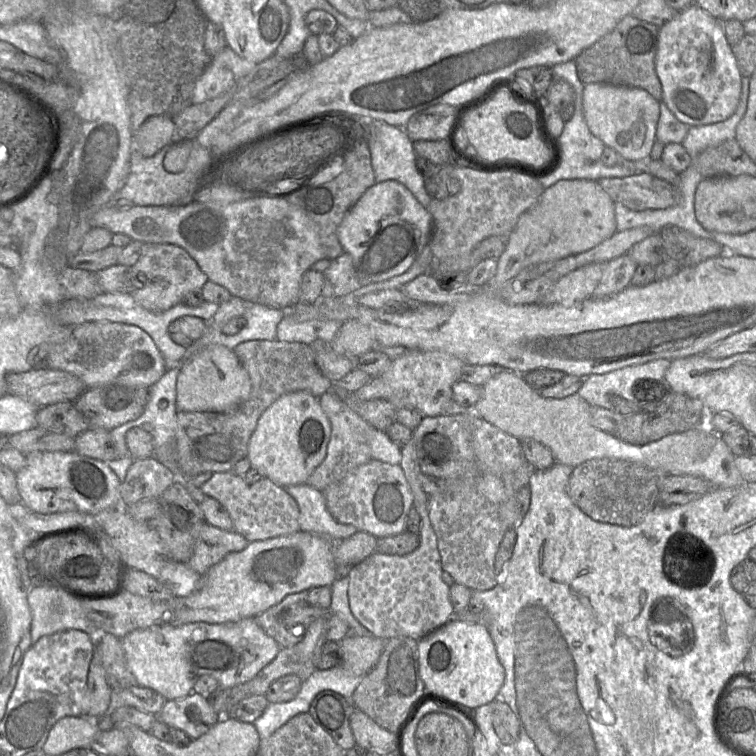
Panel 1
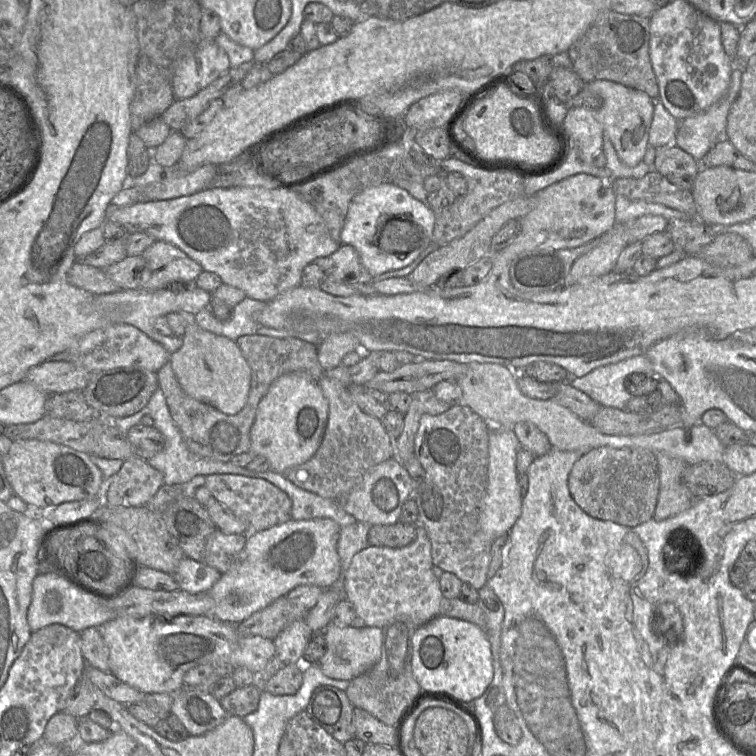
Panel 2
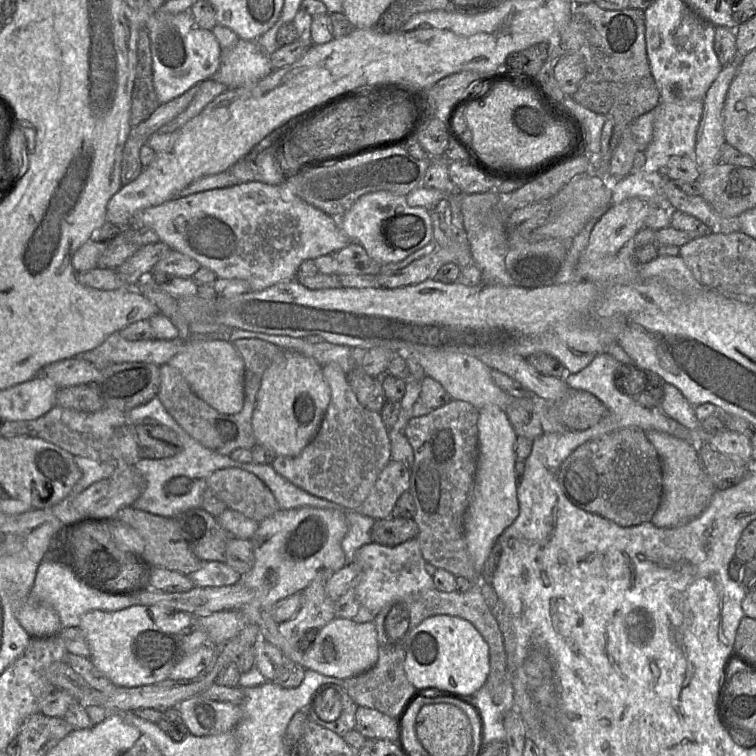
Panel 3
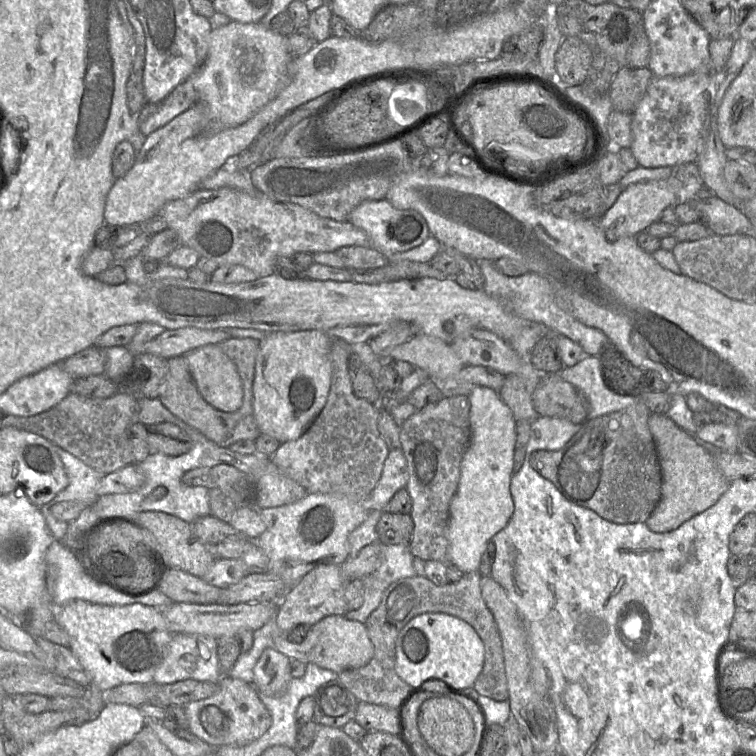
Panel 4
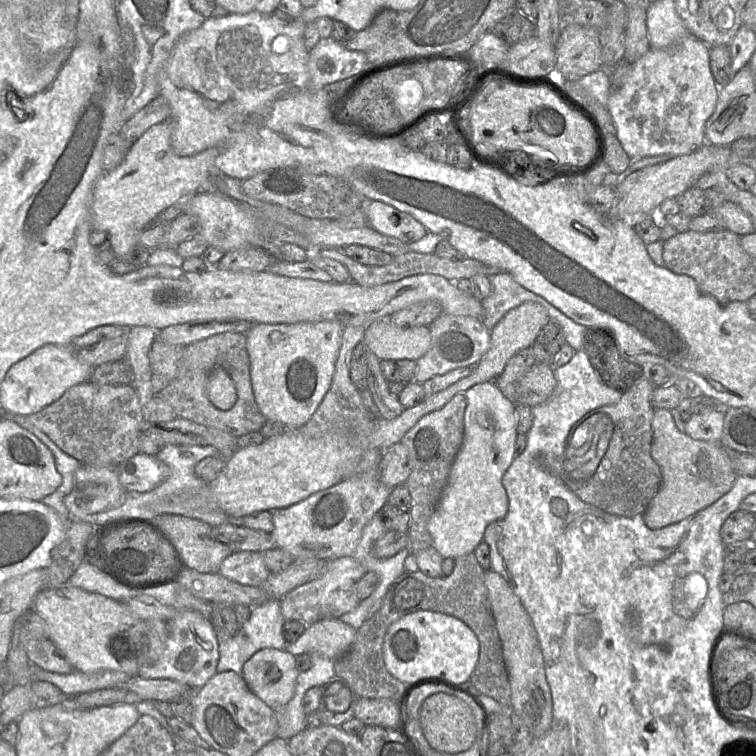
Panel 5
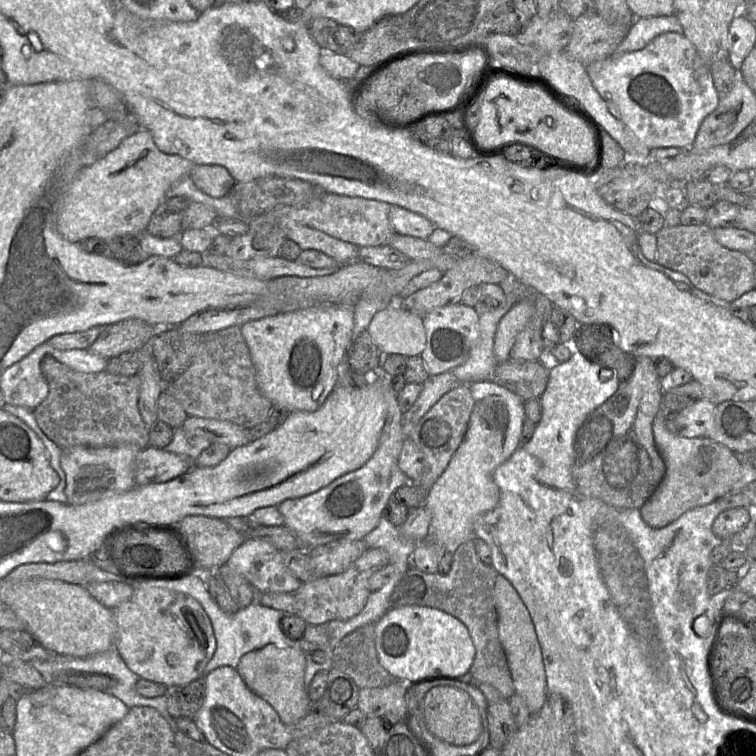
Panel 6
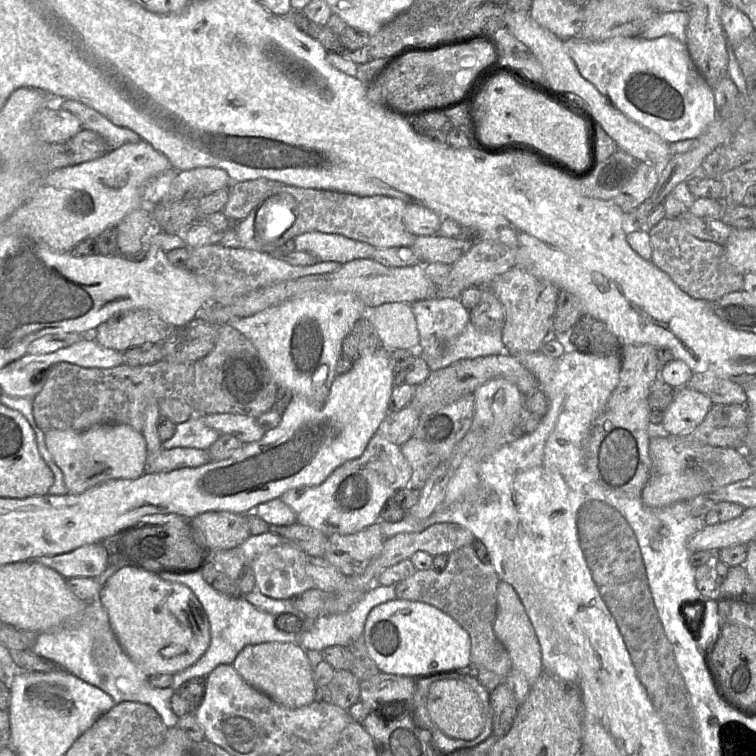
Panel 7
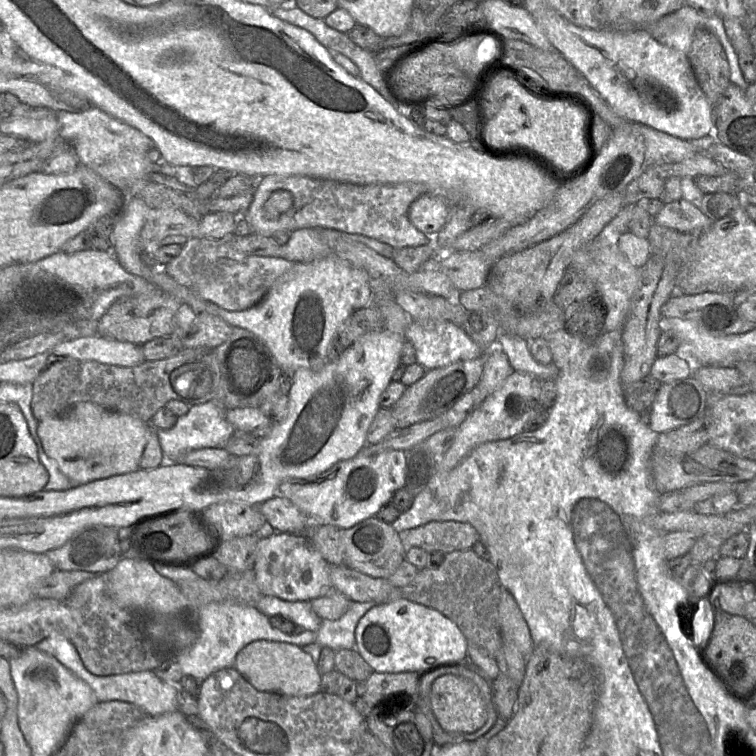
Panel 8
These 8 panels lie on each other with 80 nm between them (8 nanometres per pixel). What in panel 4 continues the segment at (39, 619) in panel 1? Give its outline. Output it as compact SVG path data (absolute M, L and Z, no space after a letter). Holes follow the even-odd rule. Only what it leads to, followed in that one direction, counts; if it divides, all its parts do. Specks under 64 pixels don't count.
M54 540L49 546L45 554L45 563L47 571L50 570L54 574L54 605L56 606L62 606L72 600L84 600L93 604L109 606L139 603L153 607L165 607L173 603L169 597L159 590L142 596L129 596L118 593L108 586L95 583L84 573L72 553L69 551L69 548L57 540Z

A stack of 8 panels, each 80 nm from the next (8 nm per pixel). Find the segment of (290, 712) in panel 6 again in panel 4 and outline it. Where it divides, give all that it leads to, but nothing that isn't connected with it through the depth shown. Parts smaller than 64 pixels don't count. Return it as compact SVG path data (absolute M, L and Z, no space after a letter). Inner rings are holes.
M273 647L263 651L254 667L252 684L258 692L271 697L280 697L292 680L291 659Z

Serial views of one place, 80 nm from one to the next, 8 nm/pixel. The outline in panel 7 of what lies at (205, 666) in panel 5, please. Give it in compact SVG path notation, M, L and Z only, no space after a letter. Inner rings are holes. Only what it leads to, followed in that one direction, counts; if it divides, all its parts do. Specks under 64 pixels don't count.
M129 564L118 568L104 583L100 603L126 654L149 676L181 672L208 649L208 617L198 598L186 585L164 580Z

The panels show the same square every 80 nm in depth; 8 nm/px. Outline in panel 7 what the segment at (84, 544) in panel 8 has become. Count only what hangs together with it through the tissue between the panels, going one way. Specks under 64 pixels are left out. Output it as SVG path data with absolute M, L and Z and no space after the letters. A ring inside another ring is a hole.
M103 543L87 544L71 552L41 556L34 560L54 569L65 579L95 578L110 565L110 555Z

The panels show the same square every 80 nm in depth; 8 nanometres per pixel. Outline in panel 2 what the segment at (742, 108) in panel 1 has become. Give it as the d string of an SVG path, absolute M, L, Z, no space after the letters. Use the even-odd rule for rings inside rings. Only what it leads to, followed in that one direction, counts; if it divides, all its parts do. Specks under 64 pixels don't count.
M733 69L732 86L722 104L714 105L700 115L678 120L674 144L689 153L698 163L717 143L727 140L727 117L738 97L742 72L742 69Z

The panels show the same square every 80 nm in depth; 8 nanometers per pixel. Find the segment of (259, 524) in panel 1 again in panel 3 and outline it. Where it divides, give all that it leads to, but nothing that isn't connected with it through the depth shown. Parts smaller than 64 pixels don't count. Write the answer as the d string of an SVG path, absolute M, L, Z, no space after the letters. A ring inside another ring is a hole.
M220 469L205 480L207 488L214 492L228 509L240 512L257 523L281 509L270 489L245 470Z

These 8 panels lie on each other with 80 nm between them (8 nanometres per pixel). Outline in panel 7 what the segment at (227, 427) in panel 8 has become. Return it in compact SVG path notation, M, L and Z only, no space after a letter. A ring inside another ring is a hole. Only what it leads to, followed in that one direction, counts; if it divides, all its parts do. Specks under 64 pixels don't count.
M194 414L187 421L177 424L173 436L162 442L165 449L174 448L197 448L207 450L221 434L208 427L200 418Z

